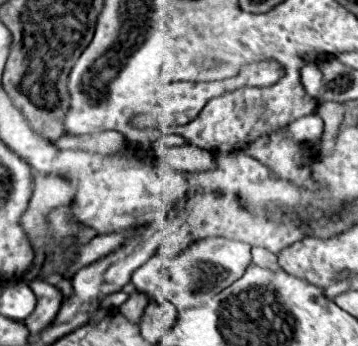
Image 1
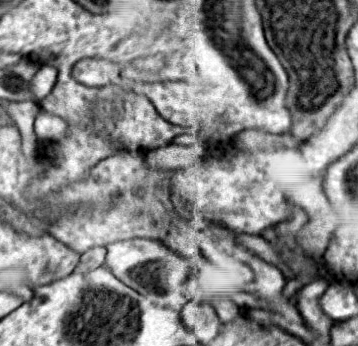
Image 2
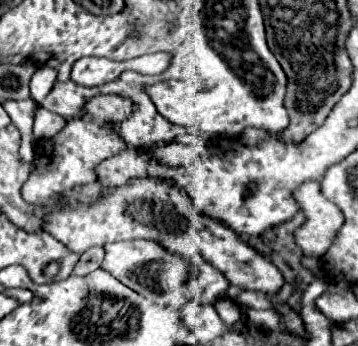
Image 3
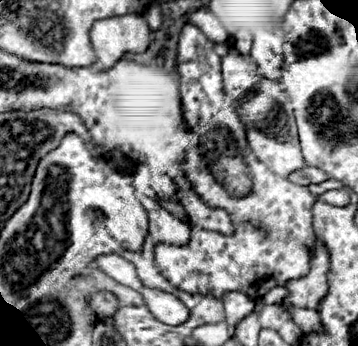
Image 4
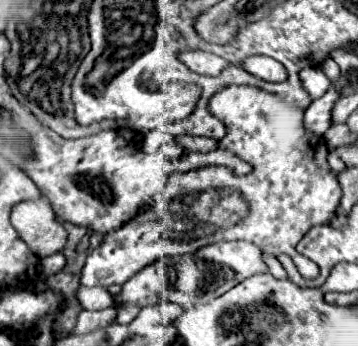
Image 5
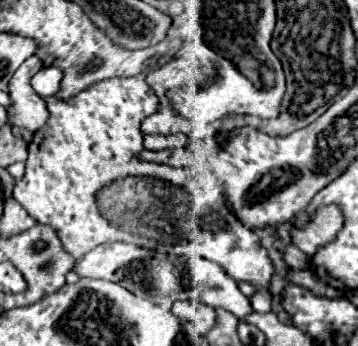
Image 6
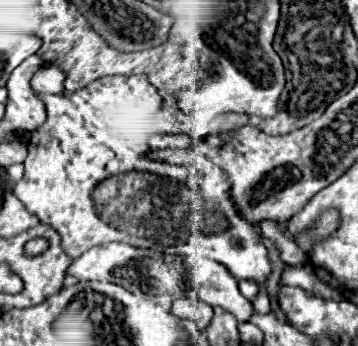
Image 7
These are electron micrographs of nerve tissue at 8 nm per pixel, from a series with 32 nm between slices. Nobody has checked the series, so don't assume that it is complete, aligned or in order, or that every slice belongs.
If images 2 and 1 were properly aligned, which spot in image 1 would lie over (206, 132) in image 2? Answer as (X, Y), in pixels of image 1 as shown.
(151, 132)

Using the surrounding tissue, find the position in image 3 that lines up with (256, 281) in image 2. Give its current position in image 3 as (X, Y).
(256, 281)

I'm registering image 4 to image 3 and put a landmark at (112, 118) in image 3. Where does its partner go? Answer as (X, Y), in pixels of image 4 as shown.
(187, 259)

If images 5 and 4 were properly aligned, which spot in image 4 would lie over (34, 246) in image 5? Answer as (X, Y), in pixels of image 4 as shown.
(130, 19)

